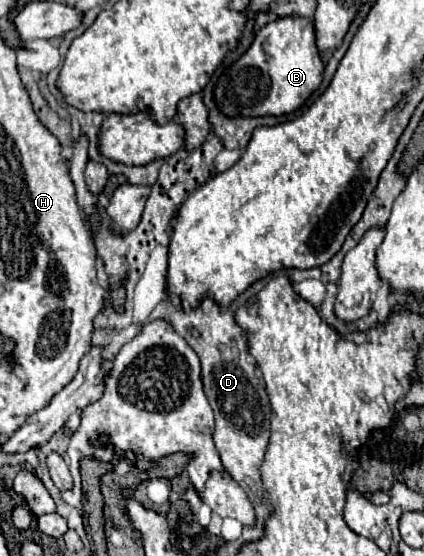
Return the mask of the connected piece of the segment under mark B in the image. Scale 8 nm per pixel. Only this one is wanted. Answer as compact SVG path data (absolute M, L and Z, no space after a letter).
M280 17L256 33L250 49L230 65L216 83L216 103L222 113L234 117L284 115L296 111L322 83L324 59L314 39L314 23L308 17Z

